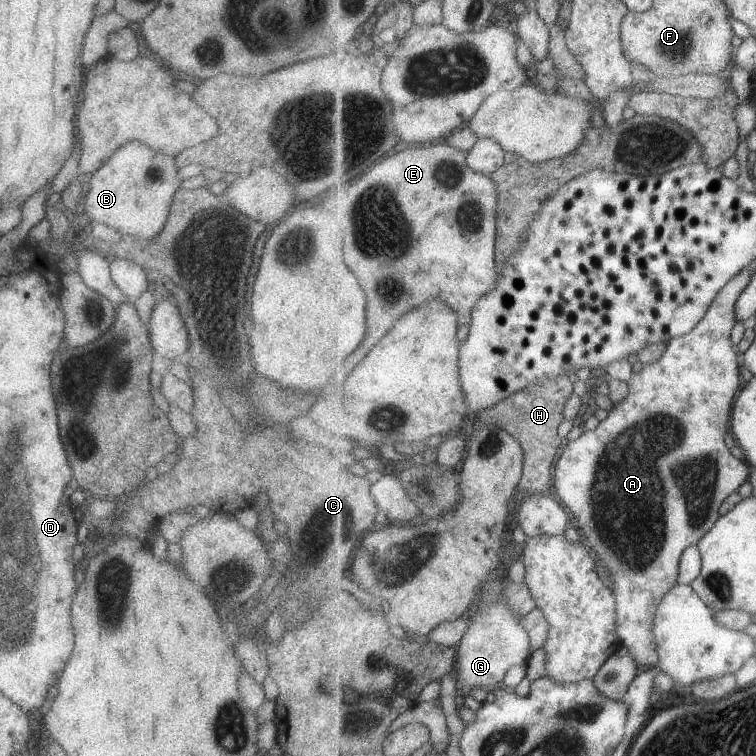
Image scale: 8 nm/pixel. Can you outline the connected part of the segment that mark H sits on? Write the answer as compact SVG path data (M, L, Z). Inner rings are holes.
M563 375L562 377L547 381L544 385L530 385L527 389L519 391L498 405L495 405L491 410L485 410L481 414L476 414L475 430L477 430L477 426L483 426L483 420L485 422L498 422L515 435L515 438L522 444L524 448L524 473L518 488L529 495L554 493L555 460L557 460L557 452L559 452L561 444L565 444L561 436L559 436L559 426L563 422L563 408L565 408L565 404L567 404L567 400L569 400L572 392L573 382L569 380L567 375Z

